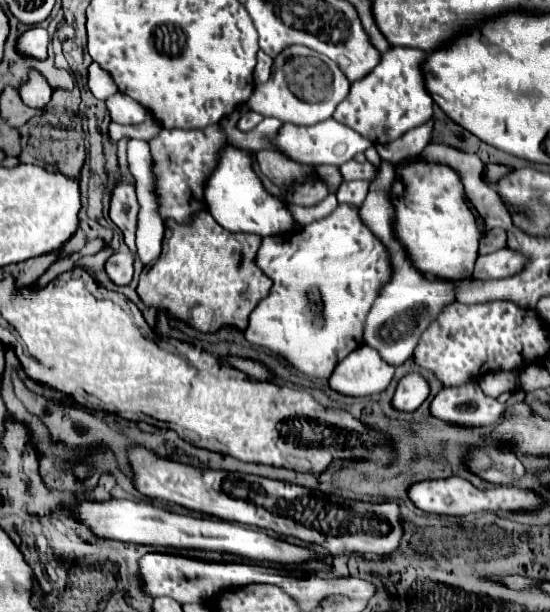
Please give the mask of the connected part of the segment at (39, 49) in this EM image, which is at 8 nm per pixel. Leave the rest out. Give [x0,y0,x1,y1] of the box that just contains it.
[16,27,48,59]

